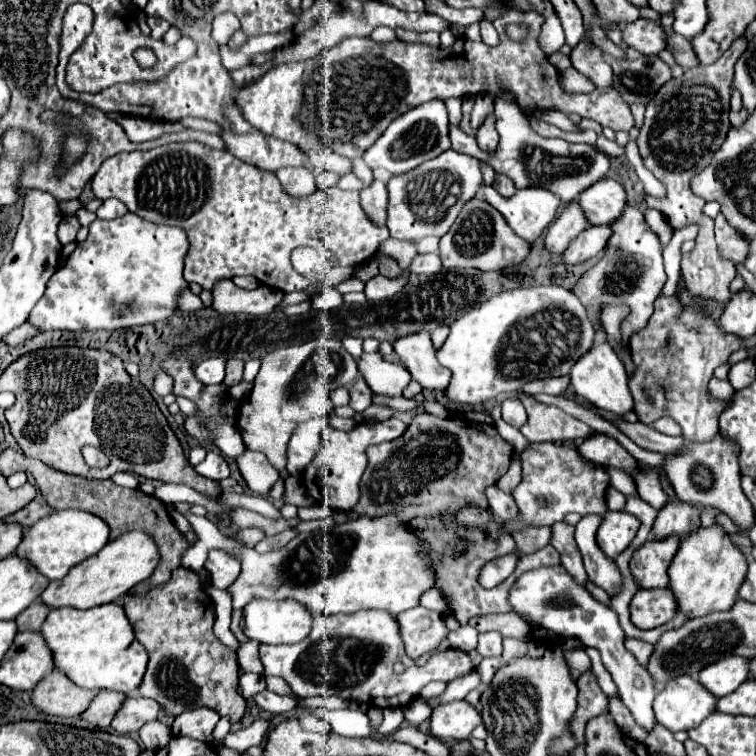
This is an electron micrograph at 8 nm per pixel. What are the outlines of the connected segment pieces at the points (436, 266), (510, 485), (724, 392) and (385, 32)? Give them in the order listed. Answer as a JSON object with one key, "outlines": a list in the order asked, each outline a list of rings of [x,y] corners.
{"outlines":[[[[428,253],[428,255],[416,255],[412,265],[410,265],[410,273],[416,275],[430,275],[430,273],[438,273],[442,269],[440,257],[438,253]]],[[[514,457],[510,463],[510,469],[506,471],[506,475],[502,475],[502,479],[496,483],[504,493],[512,493],[514,487],[522,481],[522,467],[520,467],[520,459]]],[[[712,377],[708,389],[712,391],[712,395],[720,395],[720,399],[726,399],[728,395],[734,393],[734,389],[732,389],[732,385],[728,381],[722,381],[722,379],[716,379],[716,377]]],[[[378,27],[376,31],[372,31],[372,35],[370,35],[374,41],[378,41],[378,43],[388,43],[388,41],[392,41],[394,37],[396,37],[396,33],[394,33],[394,29],[390,29],[390,27]]]]}

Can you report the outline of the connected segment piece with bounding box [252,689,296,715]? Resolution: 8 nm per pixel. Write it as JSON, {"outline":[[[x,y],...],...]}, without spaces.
{"outline":[[[268,689],[256,693],[252,699],[256,701],[256,705],[258,705],[260,709],[264,709],[264,711],[268,711],[268,713],[274,713],[274,715],[284,713],[284,711],[290,711],[290,709],[296,705],[296,701],[294,701],[292,697],[276,695],[276,693],[268,691]]]}

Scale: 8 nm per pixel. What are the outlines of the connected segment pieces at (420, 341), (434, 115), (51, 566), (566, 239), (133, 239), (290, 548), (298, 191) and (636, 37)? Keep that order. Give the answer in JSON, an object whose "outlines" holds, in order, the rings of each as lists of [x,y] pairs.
{"outlines":[[[[416,333],[394,343],[394,351],[400,355],[402,365],[408,369],[414,381],[428,391],[444,391],[450,385],[452,373],[436,359],[436,349],[430,341],[430,333]]],[[[424,103],[424,107],[416,107],[400,119],[394,119],[384,131],[384,135],[364,153],[364,161],[370,169],[386,169],[392,175],[406,173],[420,163],[434,159],[442,155],[444,151],[450,149],[450,139],[448,139],[448,113],[444,103]]],[[[54,511],[52,515],[24,529],[24,539],[16,553],[24,555],[44,577],[54,581],[54,579],[62,579],[74,565],[98,553],[108,543],[108,535],[110,535],[108,523],[94,513]]],[[[576,201],[568,203],[548,227],[546,249],[552,253],[564,253],[568,245],[584,231],[584,227],[588,227],[584,211]]],[[[126,213],[114,221],[96,219],[90,225],[90,235],[84,243],[78,243],[76,251],[66,259],[64,267],[48,281],[48,289],[28,315],[28,323],[38,331],[94,331],[94,329],[118,329],[156,323],[168,319],[176,309],[176,297],[188,283],[182,277],[184,255],[188,251],[188,239],[184,229],[154,225],[138,215]]],[[[394,513],[382,517],[362,515],[360,519],[348,521],[344,525],[332,525],[312,533],[300,533],[280,551],[264,555],[256,553],[254,549],[240,547],[226,535],[218,537],[220,543],[214,549],[224,549],[242,559],[242,575],[238,575],[234,585],[228,587],[228,591],[232,593],[234,609],[242,609],[252,597],[274,597],[274,599],[294,597],[296,601],[304,603],[304,607],[308,607],[314,615],[356,613],[362,609],[386,609],[392,611],[392,615],[398,615],[406,609],[416,607],[420,603],[422,593],[426,593],[436,585],[434,561],[428,555],[426,543],[420,537],[412,535],[412,529],[414,529],[412,521],[402,519]]],[[[286,167],[276,171],[276,177],[284,189],[284,193],[288,193],[290,197],[304,197],[316,191],[316,177],[312,171],[304,169],[304,167]]],[[[638,19],[636,23],[624,25],[624,43],[638,53],[658,55],[668,47],[668,35],[660,23]]]]}

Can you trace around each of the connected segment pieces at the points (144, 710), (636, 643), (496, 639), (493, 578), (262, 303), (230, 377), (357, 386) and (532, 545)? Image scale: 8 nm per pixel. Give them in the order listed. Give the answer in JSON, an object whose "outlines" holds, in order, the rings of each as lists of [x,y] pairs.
{"outlines":[[[[128,697],[124,701],[124,707],[116,713],[116,719],[112,721],[112,729],[116,733],[132,733],[138,731],[144,723],[150,723],[158,719],[162,713],[162,707],[158,701],[148,697]]],[[[628,637],[628,649],[636,655],[636,659],[640,659],[640,663],[648,663],[648,655],[652,653],[652,645],[642,641],[642,639],[632,639]]],[[[496,631],[480,633],[476,651],[478,651],[482,657],[500,657],[500,655],[502,655],[502,635],[496,633]]],[[[506,555],[506,557],[486,563],[480,573],[480,585],[488,587],[488,589],[500,585],[508,575],[512,575],[514,567],[516,567],[516,555]]],[[[218,279],[212,287],[212,307],[218,313],[270,313],[280,305],[282,297],[282,291],[264,285],[252,291],[240,291],[230,279]]],[[[230,359],[230,361],[228,361],[228,367],[226,367],[224,383],[226,383],[228,387],[238,385],[238,383],[242,381],[242,373],[244,373],[244,361],[240,361],[240,359]]],[[[358,379],[352,387],[350,387],[350,407],[354,411],[364,411],[368,409],[372,403],[372,391],[370,387],[364,383],[364,379]]],[[[528,527],[520,531],[520,535],[514,535],[514,541],[518,545],[518,551],[522,553],[534,553],[548,545],[550,541],[550,527]]]]}

